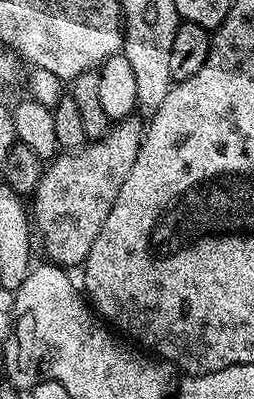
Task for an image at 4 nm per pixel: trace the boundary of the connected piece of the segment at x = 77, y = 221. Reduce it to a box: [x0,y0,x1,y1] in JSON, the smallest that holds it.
[31,115,143,267]

